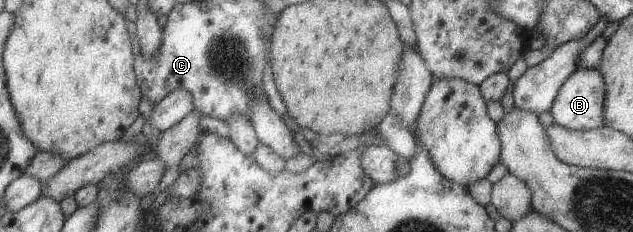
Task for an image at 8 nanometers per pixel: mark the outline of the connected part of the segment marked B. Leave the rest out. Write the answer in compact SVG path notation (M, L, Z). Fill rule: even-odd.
M577 68L560 87L550 111L555 123L566 129L598 129L604 125L604 99L606 99L606 86L598 68Z

